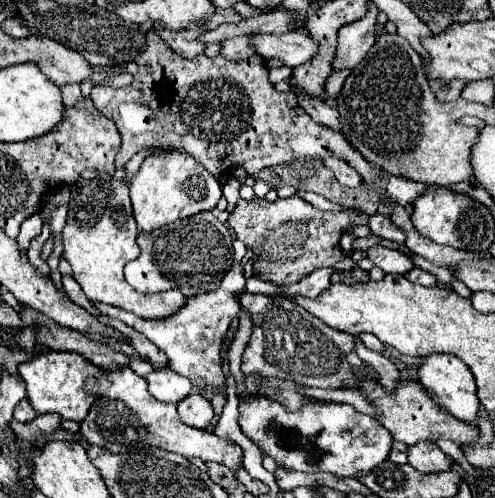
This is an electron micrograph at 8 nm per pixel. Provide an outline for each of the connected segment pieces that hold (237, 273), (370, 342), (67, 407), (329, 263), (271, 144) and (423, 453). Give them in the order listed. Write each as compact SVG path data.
M235 265L221 281L221 285L213 293L201 293L187 299L187 305L175 315L167 317L167 321L143 321L141 317L135 317L133 313L127 313L123 309L115 309L113 305L97 305L97 309L113 319L123 321L125 325L133 327L135 331L143 333L151 343L155 343L167 357L169 357L169 369L189 377L191 381L199 383L199 393L207 399L211 399L215 393L223 393L225 389L225 373L221 369L221 341L225 331L229 329L231 321L239 315L241 303L233 299L233 293L243 291L245 287L245 275L241 265Z
M363 333L363 335L359 335L359 339L361 339L361 343L363 343L367 349L371 349L371 351L379 351L379 353L385 351L385 345L383 345L375 335Z
M49 351L35 355L33 359L21 363L17 371L27 385L27 399L37 413L57 413L61 419L71 421L83 421L93 401L107 391L107 385L111 385L105 371L87 361L83 355L67 351Z
M297 195L289 199L277 199L275 203L253 197L251 201L237 201L237 207L227 219L227 225L235 231L235 237L257 255L253 263L253 275L261 281L287 287L301 281L319 267L335 267L339 271L355 267L353 259L345 257L343 249L339 247L343 229L351 225L351 213L353 211L345 209L339 213L319 211Z
M149 31L149 33L147 33L147 39L145 39L143 51L139 51L139 55L137 55L133 61L137 63L139 69L137 69L137 73L133 75L131 85L127 85L127 87L95 85L93 91L91 91L91 101L95 103L95 107L97 107L103 115L107 115L107 117L111 117L111 119L115 121L115 125L117 125L121 137L123 137L121 149L119 149L117 159L115 159L115 169L121 169L137 151L141 151L141 149L151 149L151 147L155 147L155 145L157 145L159 149L183 149L185 153L191 153L191 155L193 155L197 161L201 161L203 167L205 167L209 173L213 173L215 177L225 175L225 173L229 173L229 171L235 169L235 167L243 167L249 175L255 175L255 173L259 173L259 171L265 169L265 167L273 167L273 165L279 165L279 163L289 163L289 161L293 161L293 159L299 159L299 161L323 161L323 159L327 159L327 157L339 157L339 159L347 161L347 163L361 175L361 179L363 179L365 185L369 185L369 187L373 187L373 189L381 189L381 179L379 179L377 171L375 171L371 165L367 165L367 161L363 161L363 157L359 157L359 153L355 153L355 149L351 149L351 145L345 141L345 137L343 137L339 131L333 131L333 129L329 129L329 127L325 127L325 125L315 123L301 107L297 107L295 95L277 93L277 91L273 89L273 85L271 85L269 79L267 79L267 71L265 71L265 61L263 61L263 57L251 55L249 59L235 61L235 63L233 63L233 61L223 61L223 57L213 57L213 59L211 59L211 57L205 57L205 55L199 55L199 57L195 57L195 59L185 59L185 57L179 57L179 55L171 53L171 51L167 49L167 45L163 45L163 41L159 41L159 37L155 37L155 33Z
M423 441L407 449L407 463L421 473L437 473L447 471L453 461L437 447L437 443Z

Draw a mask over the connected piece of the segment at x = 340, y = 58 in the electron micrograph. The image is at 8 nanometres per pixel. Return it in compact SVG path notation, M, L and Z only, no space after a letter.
M369 3L371 9L367 15L351 25L345 25L339 29L339 39L337 39L337 51L335 59L331 63L333 73L341 69L353 69L363 61L363 57L369 53L375 41L375 23L377 23L377 13L379 9Z

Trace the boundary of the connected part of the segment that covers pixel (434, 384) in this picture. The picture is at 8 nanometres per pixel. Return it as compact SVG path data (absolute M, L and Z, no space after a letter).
M427 355L423 357L419 369L419 383L429 389L429 393L435 397L435 401L439 401L439 405L447 407L449 413L453 413L455 417L459 417L461 421L475 421L477 417L477 409L479 409L479 399L477 399L477 387L475 387L475 379L469 371L469 367L455 355Z

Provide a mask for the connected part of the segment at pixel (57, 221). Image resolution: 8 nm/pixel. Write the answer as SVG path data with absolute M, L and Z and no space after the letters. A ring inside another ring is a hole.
M59 205L53 209L51 213L51 229L53 229L53 235L61 233L63 225L65 225L65 217L67 217L67 205Z

